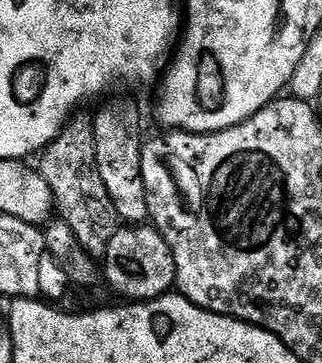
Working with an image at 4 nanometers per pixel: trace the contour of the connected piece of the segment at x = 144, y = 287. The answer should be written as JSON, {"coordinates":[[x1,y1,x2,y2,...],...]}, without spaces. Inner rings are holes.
{"coordinates":[[146,224,141,228,121,226,108,243,103,270,104,281,129,302,144,302,155,300,166,295,176,283,176,268,174,267,173,252,160,232,152,225],[121,260,133,262,141,272,129,272,121,266]]}

